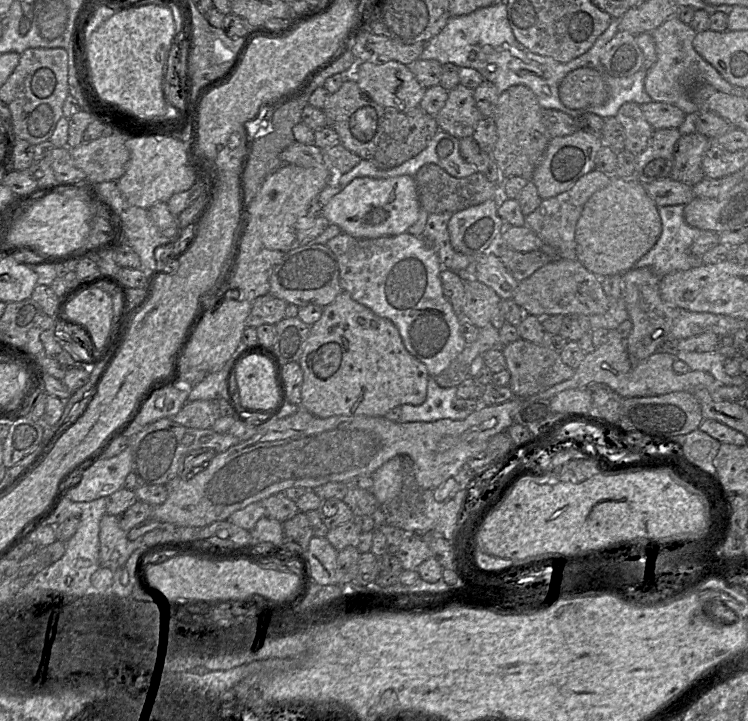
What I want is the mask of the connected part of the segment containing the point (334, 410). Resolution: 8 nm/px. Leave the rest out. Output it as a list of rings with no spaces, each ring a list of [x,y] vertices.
[[[342,291],[332,303],[323,307],[320,319],[310,326],[309,334],[298,362],[303,372],[300,408],[318,418],[328,418],[332,416],[385,417],[389,411],[398,406],[406,404],[421,405],[426,399],[427,385],[430,378],[428,370],[422,362],[407,351],[397,327],[389,319],[376,315],[372,310],[355,301],[345,291]]]

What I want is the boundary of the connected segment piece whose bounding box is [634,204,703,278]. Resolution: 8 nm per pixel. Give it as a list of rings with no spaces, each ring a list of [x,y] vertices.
[[[670,205],[658,207],[662,221],[662,232],[653,248],[641,257],[634,268],[648,268],[658,277],[663,277],[677,271],[685,271],[703,265],[701,256],[691,252],[693,242],[699,237],[702,230],[690,226],[684,219],[684,205]]]

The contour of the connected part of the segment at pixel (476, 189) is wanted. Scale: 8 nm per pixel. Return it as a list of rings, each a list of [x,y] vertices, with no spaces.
[[[426,164],[417,171],[413,178],[420,208],[429,214],[456,213],[489,199],[498,198],[501,194],[501,182],[490,182],[481,172],[473,173],[465,178],[455,178],[435,164]]]

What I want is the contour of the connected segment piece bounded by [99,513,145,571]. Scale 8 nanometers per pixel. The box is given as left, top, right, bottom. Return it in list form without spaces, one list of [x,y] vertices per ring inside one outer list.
[[[104,514],[100,520],[100,567],[114,571],[123,566],[138,548],[144,548],[142,538],[131,541],[119,525],[119,517]]]

